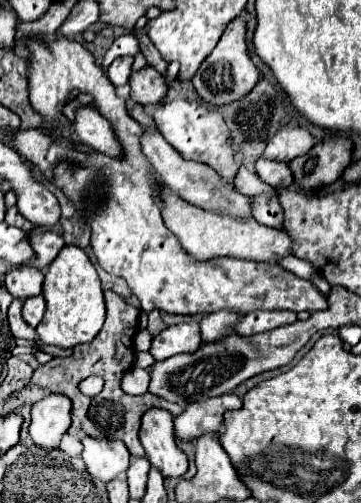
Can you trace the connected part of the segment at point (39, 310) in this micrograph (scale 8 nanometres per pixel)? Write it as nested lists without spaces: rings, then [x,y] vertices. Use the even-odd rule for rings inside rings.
[[[42,295],[26,299],[26,301],[24,301],[24,307],[22,307],[22,317],[24,317],[24,321],[26,321],[30,327],[36,327],[36,325],[42,321],[42,317],[44,317],[44,307],[46,307],[46,303],[44,303],[44,297],[42,297]]]

